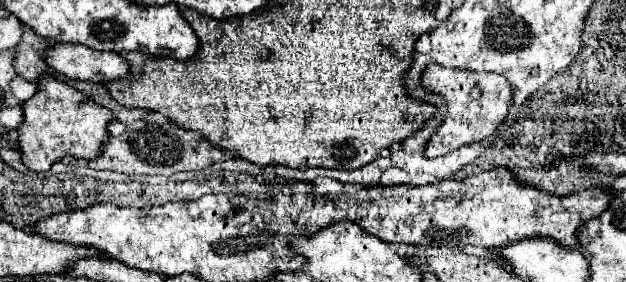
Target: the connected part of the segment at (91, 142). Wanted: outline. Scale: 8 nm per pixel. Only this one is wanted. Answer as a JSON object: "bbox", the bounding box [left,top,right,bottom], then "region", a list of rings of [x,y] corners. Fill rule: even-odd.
{"bbox":[18,73,114,171],"region":[[[48,73],[40,77],[38,85],[38,93],[22,103],[24,123],[18,127],[18,143],[24,165],[34,171],[48,171],[52,163],[56,163],[64,155],[96,159],[110,137],[108,125],[114,121],[112,111]]]}

